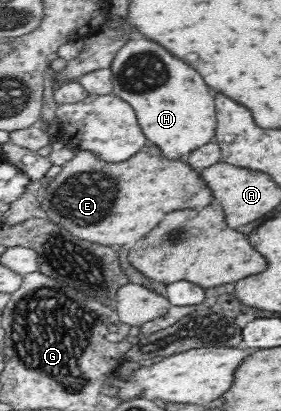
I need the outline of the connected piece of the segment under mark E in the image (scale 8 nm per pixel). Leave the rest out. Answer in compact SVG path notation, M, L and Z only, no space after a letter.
M153 144L145 145L135 156L132 156L129 160L120 163L105 163L101 161L99 157L95 156L95 153L91 151L77 151L74 156L62 165L61 171L51 180L46 190L41 191L40 204L38 212L43 212L45 219L51 221L51 223L59 226L59 229L67 230L73 237L77 239L85 240L93 244L101 244L101 246L113 246L113 244L129 244L129 242L137 242L139 238L143 238L151 228L155 228L161 218L169 212L175 212L175 210L185 210L185 208L195 208L195 210L201 210L207 205L211 205L213 200L213 194L211 189L207 188L207 184L203 183L203 179L199 177L197 172L193 171L194 168L189 166L185 160L167 160L159 155L159 147Z

